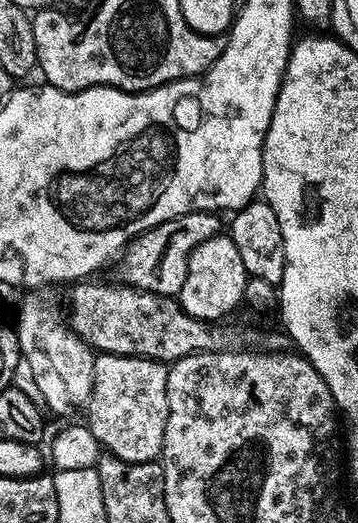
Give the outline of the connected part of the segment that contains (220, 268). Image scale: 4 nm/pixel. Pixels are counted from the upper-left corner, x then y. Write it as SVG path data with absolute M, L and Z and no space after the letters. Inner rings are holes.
M218 235L207 239L195 251L187 267L187 279L183 283L179 300L181 310L200 321L220 322L233 308L245 299L245 282L247 274L243 259L239 259L239 250L227 235ZM221 317L221 318L220 318Z

